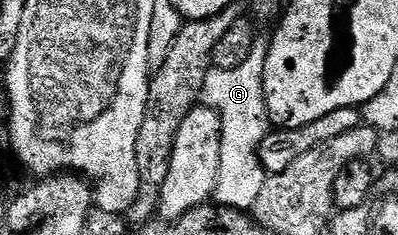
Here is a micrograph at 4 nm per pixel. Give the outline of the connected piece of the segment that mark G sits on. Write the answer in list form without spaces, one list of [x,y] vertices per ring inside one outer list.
[[[258,35],[249,58],[233,70],[212,68],[207,72],[203,83],[200,96],[202,105],[218,112],[222,120],[221,170],[218,172],[218,186],[213,197],[220,207],[235,208],[239,211],[252,209],[267,177],[267,173],[260,166],[259,150],[261,142],[271,130],[263,86],[269,44],[270,39],[266,35]]]

